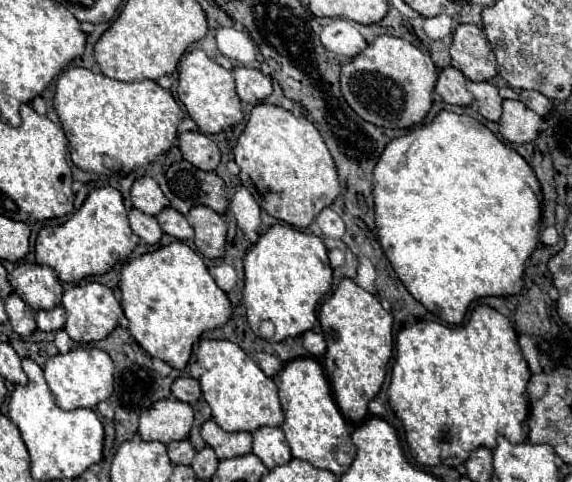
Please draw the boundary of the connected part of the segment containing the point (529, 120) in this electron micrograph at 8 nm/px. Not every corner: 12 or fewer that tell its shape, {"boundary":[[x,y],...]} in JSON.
{"boundary":[[503,101],[499,133],[535,141],[541,117],[521,101]]}

